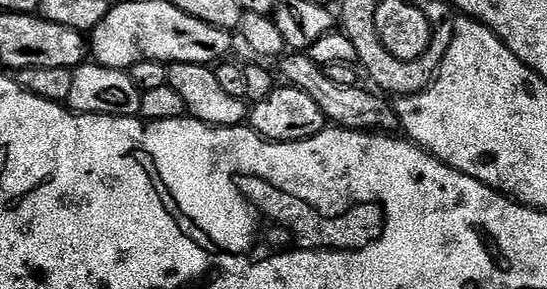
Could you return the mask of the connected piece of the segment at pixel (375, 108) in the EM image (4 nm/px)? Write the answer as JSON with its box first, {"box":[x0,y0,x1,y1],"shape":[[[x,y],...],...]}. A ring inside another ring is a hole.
{"box":[279,54,399,133],"shape":[[[286,54],[279,64],[281,64],[281,73],[286,78],[284,80],[290,86],[309,93],[313,101],[321,105],[321,113],[325,113],[327,120],[334,126],[342,127],[344,131],[370,131],[372,133],[391,133],[399,127],[399,118],[394,106],[382,94],[374,90],[366,91],[363,85],[337,85],[335,81],[329,79],[324,68],[313,62],[308,54]]]}

